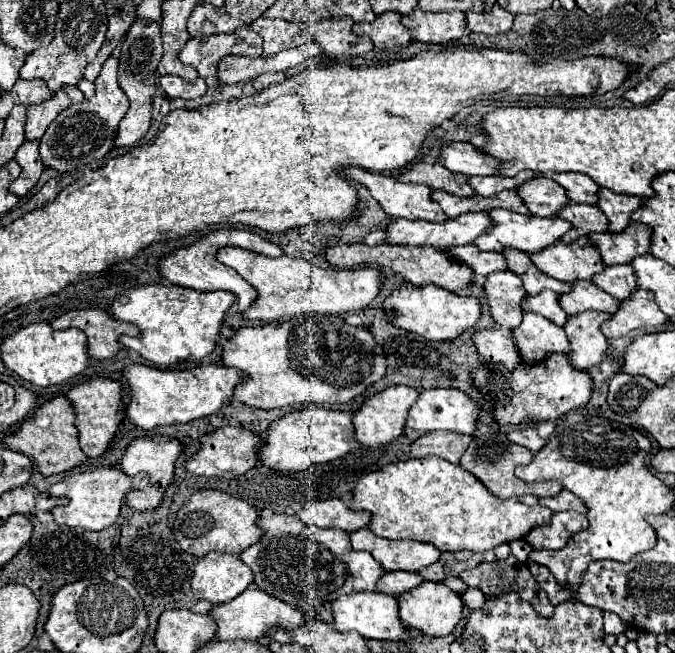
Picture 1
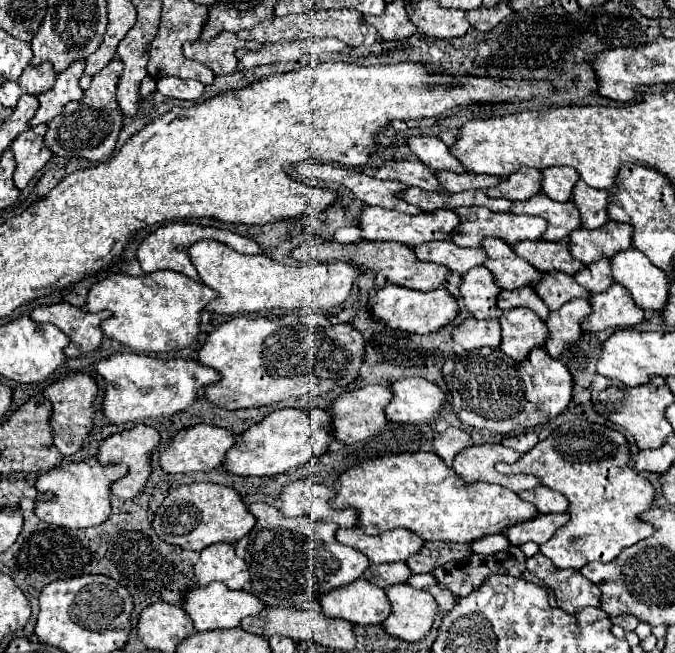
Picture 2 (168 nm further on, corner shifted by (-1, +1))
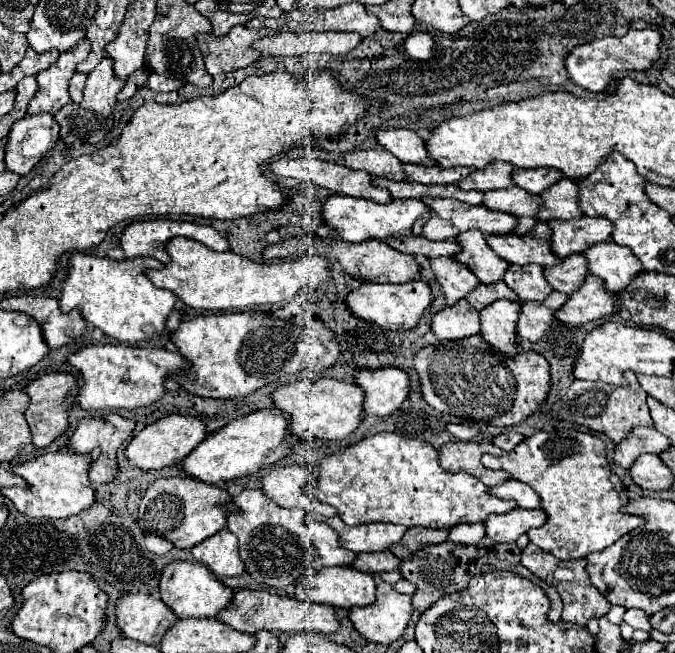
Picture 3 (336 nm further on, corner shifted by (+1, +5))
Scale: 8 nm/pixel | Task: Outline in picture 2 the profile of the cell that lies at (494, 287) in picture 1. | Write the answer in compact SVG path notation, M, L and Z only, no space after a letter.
M478 265L478 267L470 269L466 275L462 275L460 295L472 317L498 319L498 315L504 313L502 309L496 307L498 293L500 293L500 289L496 283L492 283L492 275L490 275L490 271L486 271L484 265Z

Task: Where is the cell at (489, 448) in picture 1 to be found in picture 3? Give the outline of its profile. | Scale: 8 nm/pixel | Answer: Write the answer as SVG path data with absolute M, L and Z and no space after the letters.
M454 441L454 443L446 443L440 449L440 465L446 471L466 471L474 477L478 477L482 483L486 483L488 487L500 485L504 481L510 479L510 475L506 471L492 471L486 469L482 465L482 455L492 453L492 455L504 455L504 451L500 451L500 447L496 447L490 441Z

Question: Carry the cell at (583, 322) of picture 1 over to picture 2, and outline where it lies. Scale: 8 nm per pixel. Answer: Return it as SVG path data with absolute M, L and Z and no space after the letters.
M570 299L558 311L552 311L550 317L544 321L548 327L548 339L542 345L542 349L548 355L558 357L564 351L564 347L580 339L582 329L578 327L578 323L588 313L590 313L590 305L584 299Z

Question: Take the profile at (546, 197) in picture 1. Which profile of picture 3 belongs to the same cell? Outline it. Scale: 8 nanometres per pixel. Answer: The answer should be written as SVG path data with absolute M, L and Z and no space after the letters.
M490 163L488 167L480 169L480 171L472 171L468 179L464 179L462 183L458 183L458 187L462 187L464 191L492 191L492 189L504 189L504 187L512 187L512 163Z

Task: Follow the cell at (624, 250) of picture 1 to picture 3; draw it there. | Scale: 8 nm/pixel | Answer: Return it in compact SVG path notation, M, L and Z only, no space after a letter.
M580 217L570 221L552 219L548 225L552 229L552 251L558 257L584 253L588 247L612 239L612 223L604 217Z

